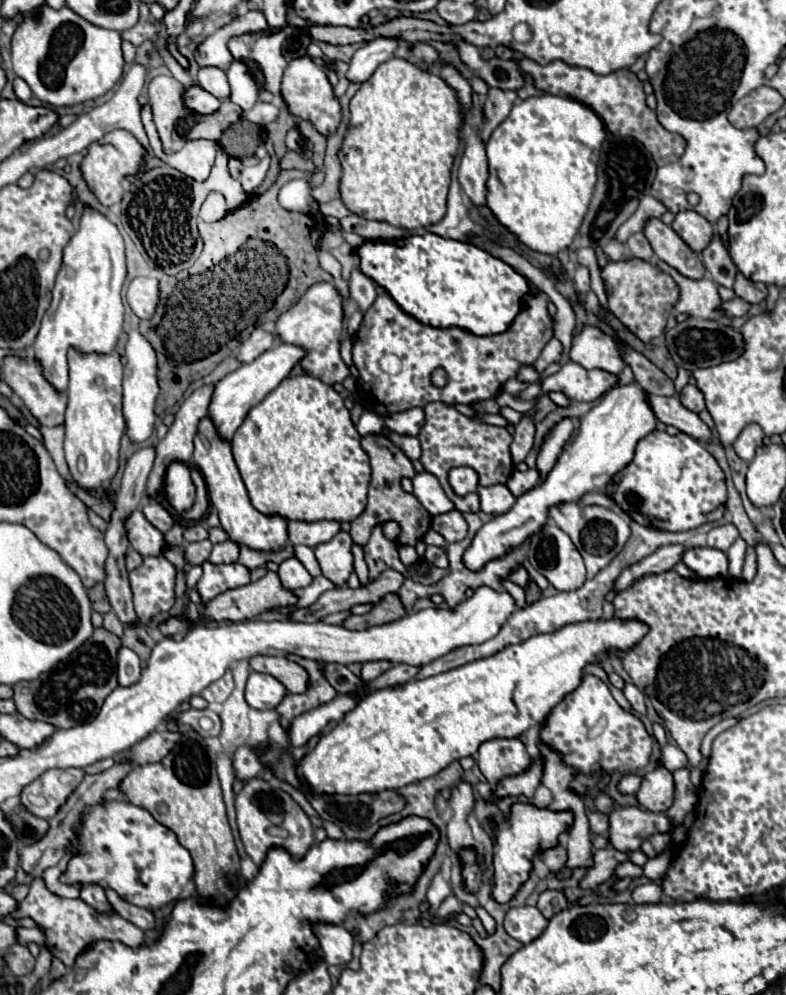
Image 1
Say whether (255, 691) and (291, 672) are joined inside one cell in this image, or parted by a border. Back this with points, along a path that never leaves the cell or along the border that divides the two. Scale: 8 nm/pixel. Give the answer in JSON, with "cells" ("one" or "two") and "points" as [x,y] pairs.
{"cells":"two","points":[[250,670],[272,675],[287,688],[289,693]]}

